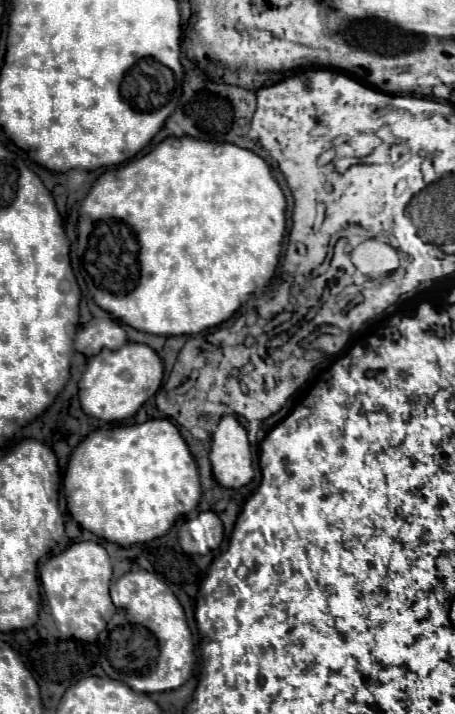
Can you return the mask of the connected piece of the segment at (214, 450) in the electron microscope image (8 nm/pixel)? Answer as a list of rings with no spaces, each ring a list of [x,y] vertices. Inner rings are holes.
[[[223,416],[213,432],[209,460],[215,480],[225,488],[241,488],[251,482],[251,448],[245,428],[235,416]]]

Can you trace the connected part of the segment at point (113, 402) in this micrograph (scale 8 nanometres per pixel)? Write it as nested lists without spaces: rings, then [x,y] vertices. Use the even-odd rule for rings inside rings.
[[[127,342],[123,348],[111,352],[105,350],[87,360],[87,368],[79,380],[79,402],[83,412],[93,418],[115,422],[137,414],[137,410],[149,400],[161,386],[163,362],[145,344]]]

